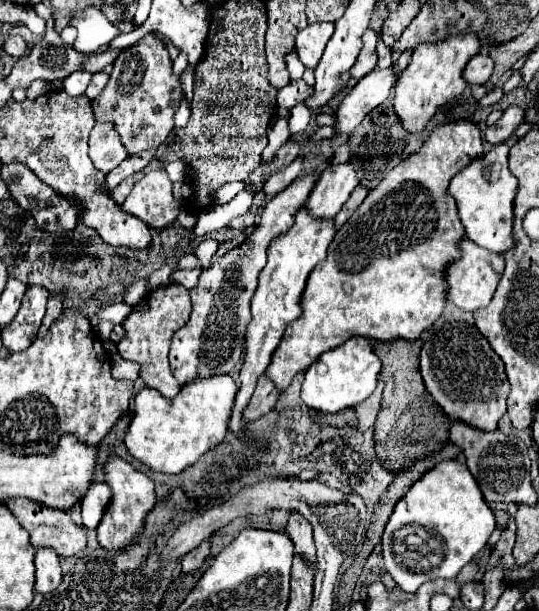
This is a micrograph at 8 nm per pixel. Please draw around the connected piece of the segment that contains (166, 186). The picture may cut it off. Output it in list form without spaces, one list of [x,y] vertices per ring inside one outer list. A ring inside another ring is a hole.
[[[163,169],[149,171],[131,189],[121,209],[154,229],[173,225],[179,215],[179,203],[171,195],[171,179],[167,173]]]

